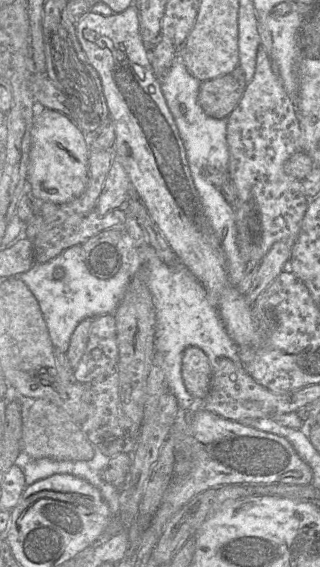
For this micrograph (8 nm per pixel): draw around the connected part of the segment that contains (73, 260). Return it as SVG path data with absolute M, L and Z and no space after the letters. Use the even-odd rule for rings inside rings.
M126 232L122 234L118 242L118 250L121 255L121 266L109 279L100 279L89 272L83 259L81 245L69 247L45 263L34 263L30 270L16 275L36 298L54 349L66 353L70 338L82 320L113 314L116 310L131 279L141 267L141 258L133 239ZM56 268L63 270L63 276L60 279L53 276Z

